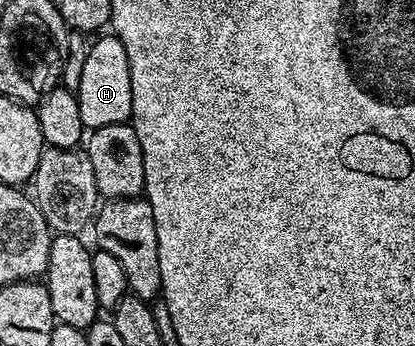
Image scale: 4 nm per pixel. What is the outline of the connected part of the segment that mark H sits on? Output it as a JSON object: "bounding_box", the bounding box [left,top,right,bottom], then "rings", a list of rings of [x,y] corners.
{"bounding_box":[74,36,134,131],"rings":[[[115,36],[100,38],[89,45],[86,65],[82,68],[82,80],[78,80],[78,88],[74,91],[85,131],[106,128],[110,124],[122,124],[131,119],[134,93],[131,90],[130,72],[126,67],[126,50],[122,41]]]}

